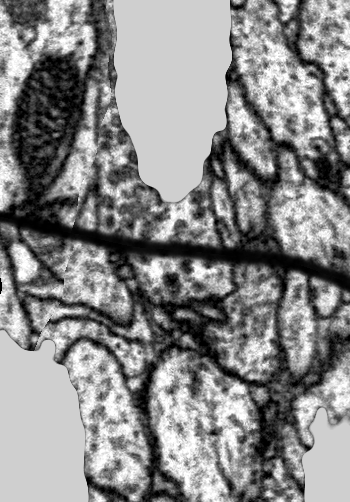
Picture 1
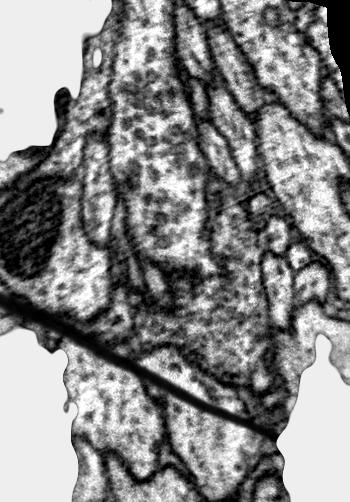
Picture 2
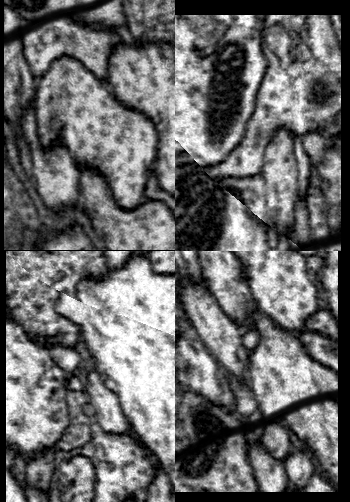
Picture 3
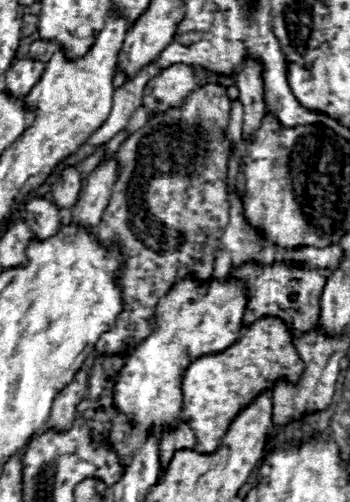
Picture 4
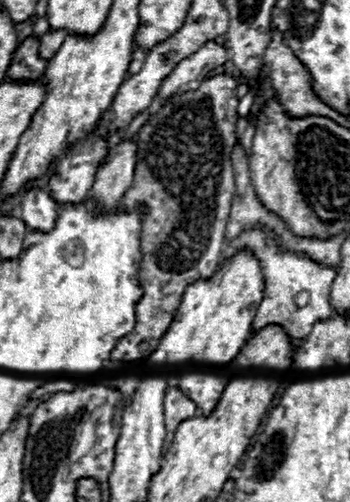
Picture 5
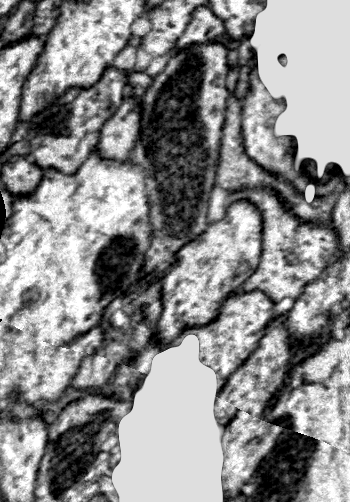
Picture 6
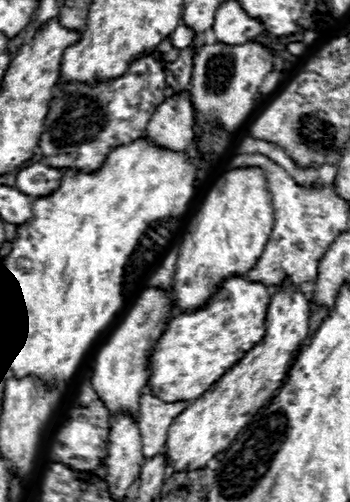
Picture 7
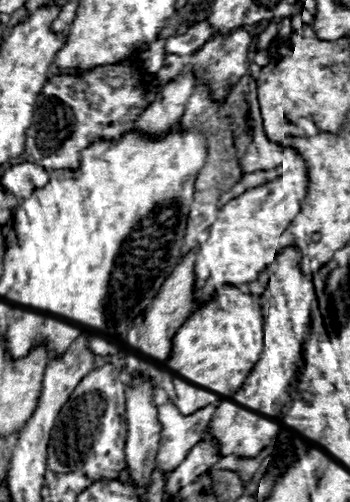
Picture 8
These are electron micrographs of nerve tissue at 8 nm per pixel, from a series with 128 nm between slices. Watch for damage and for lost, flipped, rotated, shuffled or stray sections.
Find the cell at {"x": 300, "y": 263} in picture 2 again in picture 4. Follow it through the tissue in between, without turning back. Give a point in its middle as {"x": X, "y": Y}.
{"x": 44, "y": 218}

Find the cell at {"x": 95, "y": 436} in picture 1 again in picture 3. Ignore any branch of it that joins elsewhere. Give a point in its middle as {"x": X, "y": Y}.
{"x": 120, "y": 144}

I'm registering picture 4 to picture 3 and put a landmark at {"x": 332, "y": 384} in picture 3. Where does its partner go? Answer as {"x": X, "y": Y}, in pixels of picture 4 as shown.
{"x": 20, "y": 124}

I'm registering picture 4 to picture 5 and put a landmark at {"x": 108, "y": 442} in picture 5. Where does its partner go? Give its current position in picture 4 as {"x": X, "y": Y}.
{"x": 109, "y": 455}

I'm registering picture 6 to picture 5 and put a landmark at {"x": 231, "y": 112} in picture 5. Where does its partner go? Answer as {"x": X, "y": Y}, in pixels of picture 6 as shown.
{"x": 218, "y": 96}

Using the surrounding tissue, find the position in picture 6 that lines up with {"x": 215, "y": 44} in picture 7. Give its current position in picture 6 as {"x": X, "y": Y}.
{"x": 187, "y": 34}

